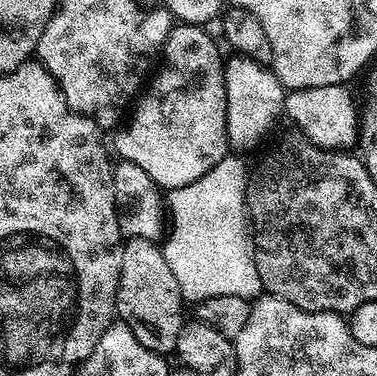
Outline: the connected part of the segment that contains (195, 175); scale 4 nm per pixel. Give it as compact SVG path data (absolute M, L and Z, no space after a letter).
M201 25L174 26L172 34L165 42L161 72L159 67L151 82L144 88L143 94L136 100L131 111L133 120L130 121L129 128L126 131L118 130L118 135L113 139L113 147L121 154L120 158L124 162L139 165L139 169L143 169L143 173L147 173L151 181L160 188L172 189L191 185L191 181L203 177L203 173L219 165L219 161L223 161L230 154L225 59L219 48L219 43L207 37Z

